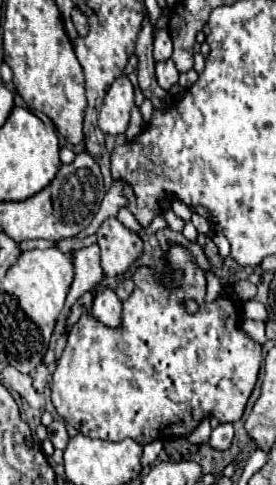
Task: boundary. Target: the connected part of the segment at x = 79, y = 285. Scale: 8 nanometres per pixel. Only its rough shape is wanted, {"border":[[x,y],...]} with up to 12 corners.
{"border":[[99,246],[77,250],[73,256],[75,280],[57,320],[53,340],[59,338],[63,320],[73,302],[101,278]]}

